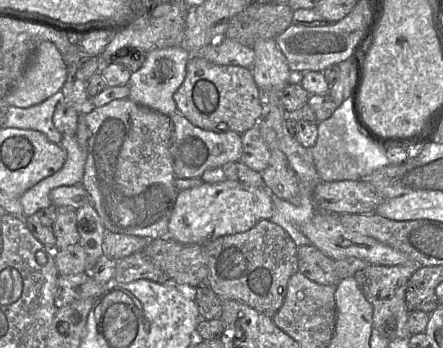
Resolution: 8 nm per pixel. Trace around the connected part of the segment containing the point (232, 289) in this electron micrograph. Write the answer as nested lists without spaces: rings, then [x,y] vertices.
[[[262,219],[248,231],[204,245],[209,268],[206,284],[221,301],[239,301],[272,318],[284,302],[290,277],[298,272],[297,247],[282,227]]]

